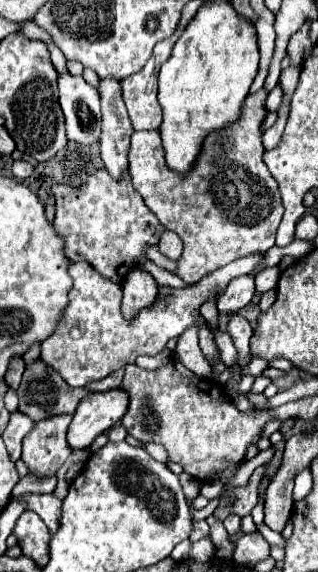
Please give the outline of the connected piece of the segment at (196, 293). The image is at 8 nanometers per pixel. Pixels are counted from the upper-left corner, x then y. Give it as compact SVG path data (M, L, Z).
M250 254L242 256L222 270L216 270L214 274L208 274L198 284L188 288L172 288L170 294L158 294L154 306L148 306L148 310L140 310L134 318L122 316L122 288L116 282L110 282L102 278L88 262L72 262L68 268L70 278L74 280L74 286L68 294L70 302L68 308L62 314L62 322L58 322L58 330L41 343L40 358L54 370L60 372L60 376L72 386L82 388L84 384L92 380L106 378L110 372L124 368L126 364L132 364L140 354L156 356L166 348L166 342L170 338L178 338L184 330L194 326L200 336L200 348L206 354L208 360L216 360L220 356L212 330L198 322L200 306L206 300L218 300L222 292L226 290L228 282L256 270L264 262L266 254Z

